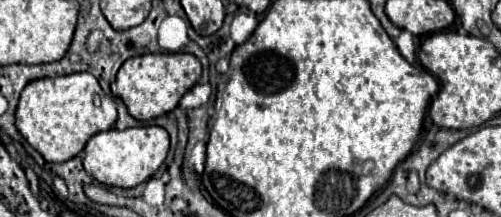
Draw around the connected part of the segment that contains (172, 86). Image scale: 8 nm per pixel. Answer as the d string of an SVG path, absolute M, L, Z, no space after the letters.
M148 53L140 57L130 57L124 61L116 75L116 95L124 101L128 113L134 119L148 121L176 109L182 95L198 83L200 73L202 65L190 53Z

